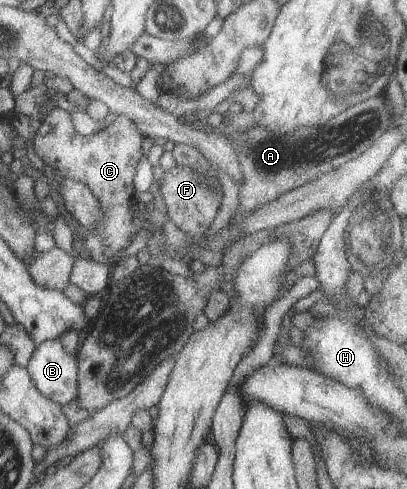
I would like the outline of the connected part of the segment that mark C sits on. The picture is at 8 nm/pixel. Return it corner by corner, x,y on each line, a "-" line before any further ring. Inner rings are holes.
57,107
52,109
35,127
32,147
47,166
61,173
62,178
82,182
94,194
102,206
105,220
96,227
83,228
84,248
93,262
113,266
118,262
117,253
128,247
134,238
134,214
131,210
135,189
133,179
136,166
144,157
141,141
143,136
136,132
133,122
126,119
111,119
101,132
93,136
76,133
68,113

